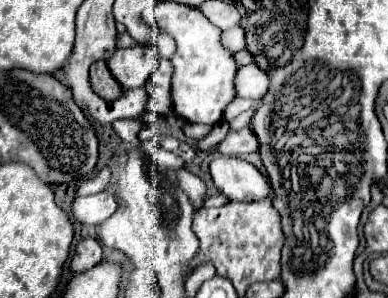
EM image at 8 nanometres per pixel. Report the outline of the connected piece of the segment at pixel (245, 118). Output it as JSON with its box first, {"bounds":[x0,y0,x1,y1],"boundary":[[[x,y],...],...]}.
{"bounds":[230,108,256,130],"boundary":[[[252,108],[252,110],[246,110],[246,112],[242,112],[240,116],[236,116],[234,120],[230,120],[230,126],[232,126],[232,130],[240,130],[242,126],[248,126],[248,124],[250,124],[250,120],[252,120],[252,116],[254,116],[254,112],[256,112],[256,108]]]}

